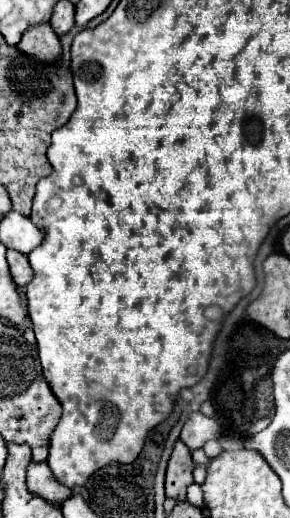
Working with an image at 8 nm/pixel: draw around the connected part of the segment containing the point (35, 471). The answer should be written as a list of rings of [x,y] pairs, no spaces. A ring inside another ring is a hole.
[[[30,460],[28,468],[26,468],[26,480],[28,480],[28,490],[48,502],[64,502],[66,498],[72,496],[72,490],[62,486],[50,466],[46,462],[36,462],[36,460]]]

